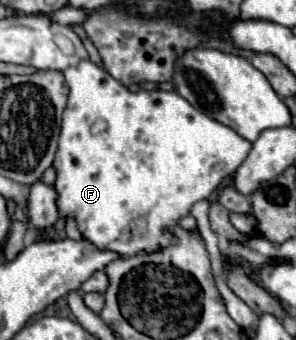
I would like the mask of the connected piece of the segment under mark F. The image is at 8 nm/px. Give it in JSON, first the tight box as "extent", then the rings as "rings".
{"extent":[53,60,253,258],"rings":[[[81,60],[77,66],[67,68],[65,70],[65,82],[67,82],[67,88],[69,88],[69,102],[67,102],[65,112],[63,112],[59,148],[57,148],[57,156],[55,156],[55,162],[53,162],[53,166],[57,170],[55,188],[57,188],[57,194],[59,194],[59,200],[57,200],[59,214],[61,216],[75,216],[83,238],[87,238],[89,242],[93,242],[101,250],[115,250],[123,258],[135,256],[139,252],[153,252],[153,250],[159,250],[163,246],[173,244],[175,238],[167,232],[167,228],[175,226],[179,218],[189,214],[189,208],[195,202],[209,198],[215,192],[215,188],[219,186],[219,182],[239,168],[239,164],[247,158],[247,154],[253,146],[249,140],[243,140],[235,130],[227,128],[225,124],[219,124],[217,120],[211,120],[209,116],[203,116],[187,100],[183,100],[177,92],[163,92],[163,90],[129,92],[123,84],[119,84],[115,78],[111,78],[109,72],[95,66],[91,60]]]}

